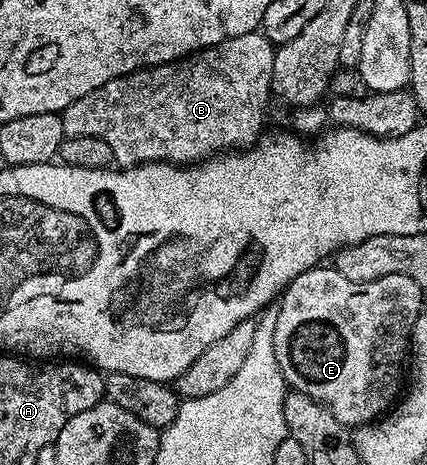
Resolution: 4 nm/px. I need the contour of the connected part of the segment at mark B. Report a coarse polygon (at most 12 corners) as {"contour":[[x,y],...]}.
{"contour":[[256,31],[109,79],[63,110],[119,167],[255,144]]}

